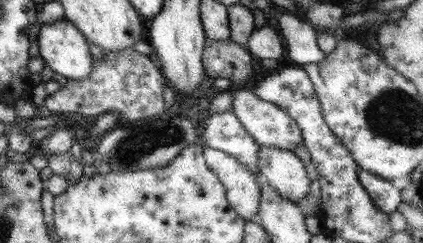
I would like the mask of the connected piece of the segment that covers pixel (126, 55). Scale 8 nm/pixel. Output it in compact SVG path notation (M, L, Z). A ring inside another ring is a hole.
M125 49L120 53L105 51L101 59L94 59L92 73L81 80L68 79L66 86L59 86L52 95L46 96L45 105L52 113L82 113L95 116L113 112L120 115L120 123L146 119L164 112L164 87L168 86L160 66L149 56L136 50Z

